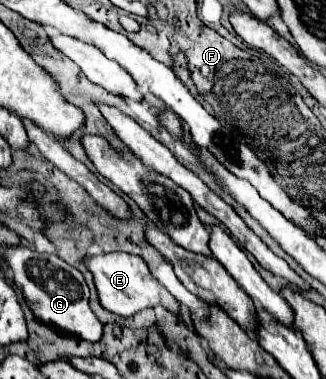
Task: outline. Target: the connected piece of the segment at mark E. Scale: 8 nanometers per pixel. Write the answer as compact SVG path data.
M111 252L111 254L91 256L91 258L85 260L85 264L89 266L89 270L95 276L95 286L97 286L97 292L99 292L99 300L101 300L101 306L105 310L109 310L113 314L119 314L119 316L133 316L135 312L139 312L143 308L153 308L153 306L161 304L171 314L179 316L177 300L153 278L147 264L139 256L125 254L125 252Z

